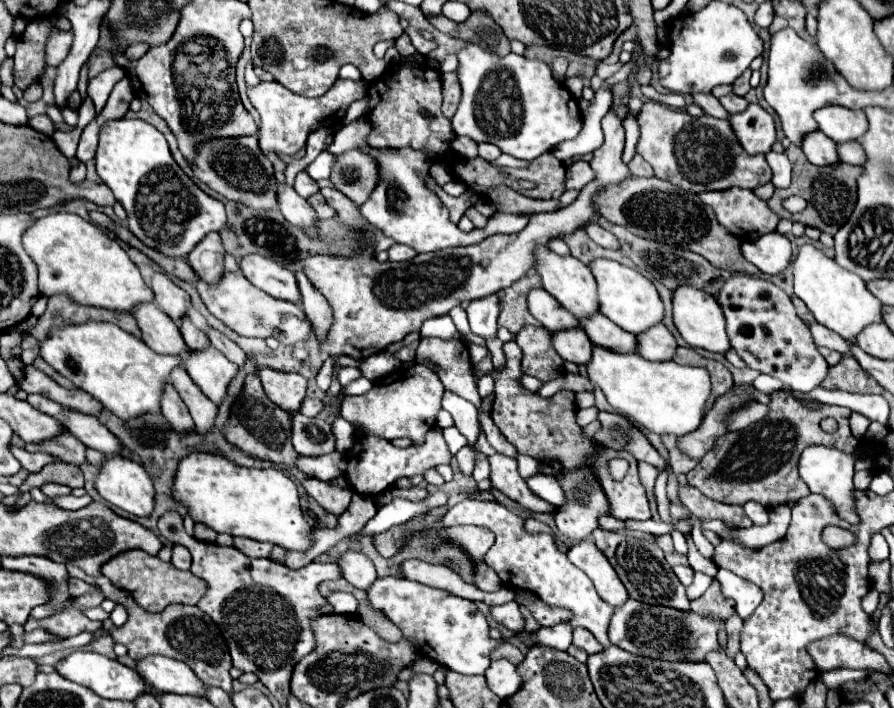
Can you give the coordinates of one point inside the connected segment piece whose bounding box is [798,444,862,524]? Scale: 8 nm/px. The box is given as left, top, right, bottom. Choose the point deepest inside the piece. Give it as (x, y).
(828, 471)

